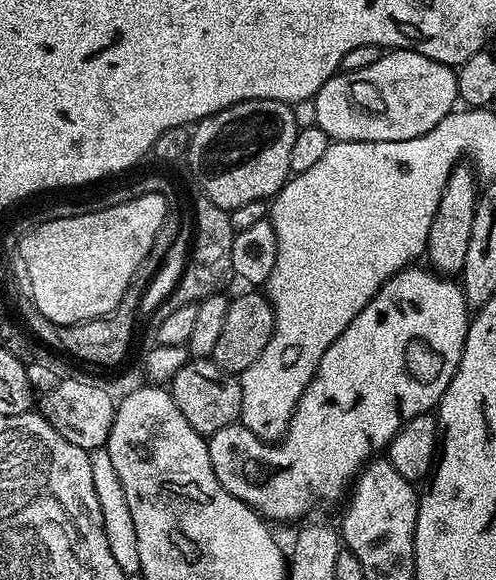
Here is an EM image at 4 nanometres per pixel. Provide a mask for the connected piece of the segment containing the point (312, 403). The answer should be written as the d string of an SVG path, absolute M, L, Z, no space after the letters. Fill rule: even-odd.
M408 267L402 269L400 273L390 277L386 283L379 289L379 294L366 305L357 315L357 319L353 319L353 323L349 323L349 327L345 327L345 331L341 331L341 335L337 339L333 339L333 343L329 343L329 347L325 351L325 355L321 355L321 363L317 367L317 371L313 375L313 379L305 387L305 391L301 395L301 399L297 403L297 407L291 413L291 427L287 430L282 439L278 443L268 443L260 439L257 435L253 435L253 431L246 429L243 424L236 423L221 427L221 431L210 434L207 446L209 447L209 459L213 463L213 471L217 475L217 479L225 487L225 491L229 491L237 499L241 499L250 505L260 517L268 522L275 521L295 521L306 518L318 501L335 501L339 496L348 492L349 486L359 476L364 465L372 460L371 457L375 452L386 450L387 444L393 439L393 435L397 435L397 431L403 426L404 421L413 419L422 413L430 413L433 409L433 403L438 403L443 398L444 391L449 387L449 383L453 379L455 369L461 363L461 355L463 354L463 344L467 338L467 326L469 317L469 306L462 288L455 285L450 276L436 276L430 268L415 269L419 267Z

